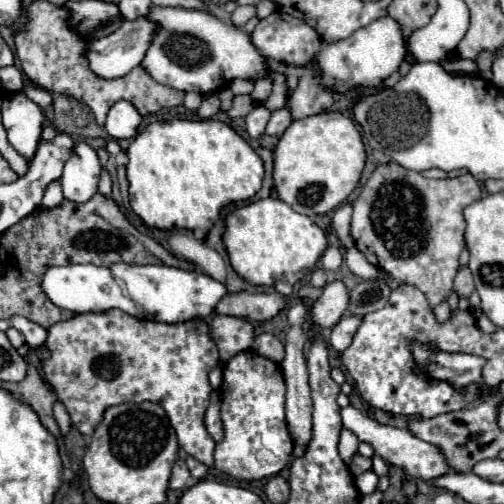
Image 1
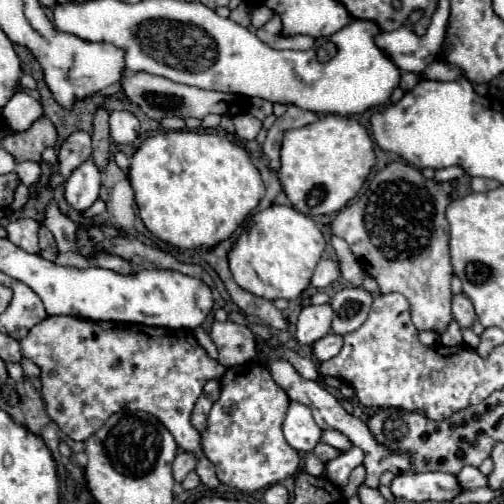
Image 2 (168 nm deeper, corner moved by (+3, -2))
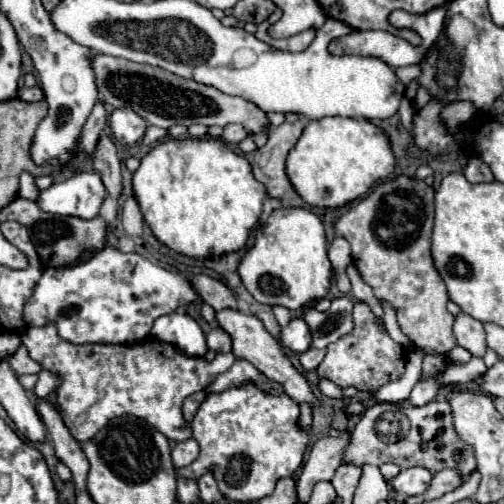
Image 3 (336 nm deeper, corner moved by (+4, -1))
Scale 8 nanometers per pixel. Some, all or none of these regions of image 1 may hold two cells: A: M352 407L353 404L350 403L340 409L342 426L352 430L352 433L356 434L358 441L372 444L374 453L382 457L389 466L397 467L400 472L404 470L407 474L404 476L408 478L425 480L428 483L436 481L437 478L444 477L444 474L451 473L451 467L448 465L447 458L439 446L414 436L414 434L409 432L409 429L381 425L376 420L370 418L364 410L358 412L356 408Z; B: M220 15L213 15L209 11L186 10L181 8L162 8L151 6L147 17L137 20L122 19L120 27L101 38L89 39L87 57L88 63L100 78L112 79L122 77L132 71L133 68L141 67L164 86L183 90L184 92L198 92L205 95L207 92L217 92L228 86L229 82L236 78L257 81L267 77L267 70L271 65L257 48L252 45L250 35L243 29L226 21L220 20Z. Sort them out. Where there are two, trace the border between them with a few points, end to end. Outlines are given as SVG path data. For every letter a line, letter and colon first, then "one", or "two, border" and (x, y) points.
A: one
B: two, border (147, 17), (154, 21), (158, 27), (140, 62), (141, 66)

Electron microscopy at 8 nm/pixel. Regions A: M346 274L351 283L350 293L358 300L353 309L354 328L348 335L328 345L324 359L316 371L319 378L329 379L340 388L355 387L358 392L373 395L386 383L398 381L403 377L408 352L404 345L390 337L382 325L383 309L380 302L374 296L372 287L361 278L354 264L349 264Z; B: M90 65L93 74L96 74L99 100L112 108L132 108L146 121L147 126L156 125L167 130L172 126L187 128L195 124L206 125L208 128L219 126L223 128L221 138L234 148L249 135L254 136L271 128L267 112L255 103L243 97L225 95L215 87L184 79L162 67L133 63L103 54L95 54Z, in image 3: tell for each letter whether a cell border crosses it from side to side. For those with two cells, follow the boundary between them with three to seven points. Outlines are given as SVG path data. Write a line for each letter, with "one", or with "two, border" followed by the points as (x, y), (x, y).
A: two, border (358, 300), (365, 302), (381, 321)
B: two, border (222, 127), (229, 123), (238, 123), (250, 134)

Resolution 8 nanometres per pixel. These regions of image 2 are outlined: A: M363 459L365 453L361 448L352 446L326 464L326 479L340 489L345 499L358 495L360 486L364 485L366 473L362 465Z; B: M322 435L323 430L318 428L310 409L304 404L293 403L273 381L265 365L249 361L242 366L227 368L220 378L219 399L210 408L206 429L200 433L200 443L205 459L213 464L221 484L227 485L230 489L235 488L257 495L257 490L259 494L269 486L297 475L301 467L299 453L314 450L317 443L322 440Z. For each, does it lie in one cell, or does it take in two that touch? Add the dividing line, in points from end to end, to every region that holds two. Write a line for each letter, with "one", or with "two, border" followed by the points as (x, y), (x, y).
A: two, border (361, 465), (357, 465), (350, 472), (347, 482), (340, 489)
B: two, border (291, 400), (288, 403), (281, 429), (284, 439), (299, 452)

